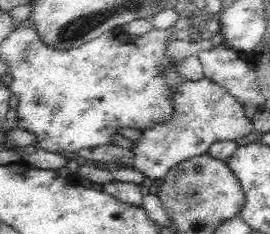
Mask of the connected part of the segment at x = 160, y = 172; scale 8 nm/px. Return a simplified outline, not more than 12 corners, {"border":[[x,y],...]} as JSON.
{"border":[[185,80],[169,123],[142,131],[134,168],[165,179],[217,141],[254,132],[219,84]]}

